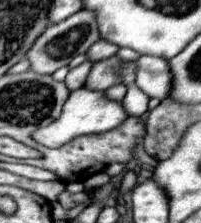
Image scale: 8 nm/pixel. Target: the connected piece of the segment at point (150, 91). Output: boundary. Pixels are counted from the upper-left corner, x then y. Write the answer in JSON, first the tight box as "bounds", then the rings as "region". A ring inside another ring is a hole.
{"bounds":[135,55,171,99],"region":[[[143,55],[135,59],[135,63],[139,63],[139,69],[135,69],[135,85],[149,97],[165,99],[171,83],[167,61],[159,57]]]}

